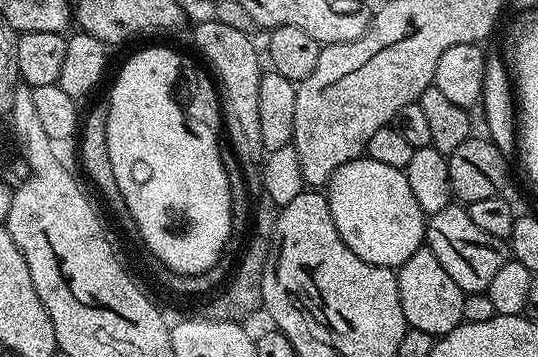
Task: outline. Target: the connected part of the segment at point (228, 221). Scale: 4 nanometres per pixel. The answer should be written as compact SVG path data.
M145 48L118 70L107 97L107 151L115 169L115 182L119 182L123 202L127 202L129 220L137 223L137 232L150 254L178 276L198 276L222 259L221 251L229 235L234 235L233 203L219 136L189 136L185 124L181 124L181 112L177 112L181 103L177 101L177 83L173 80L173 72L177 72L181 60L169 48Z

